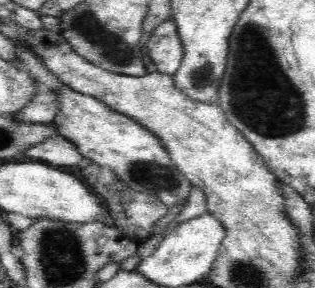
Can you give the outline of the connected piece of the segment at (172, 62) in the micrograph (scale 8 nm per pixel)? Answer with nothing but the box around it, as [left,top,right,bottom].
[145,17,184,77]

